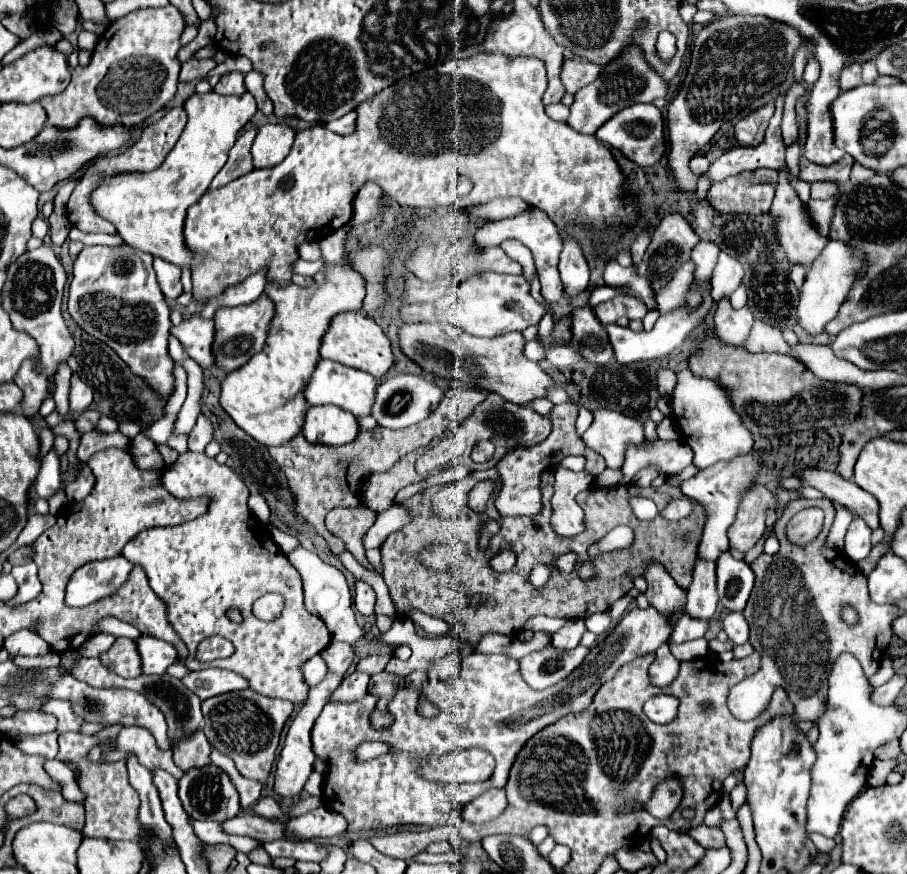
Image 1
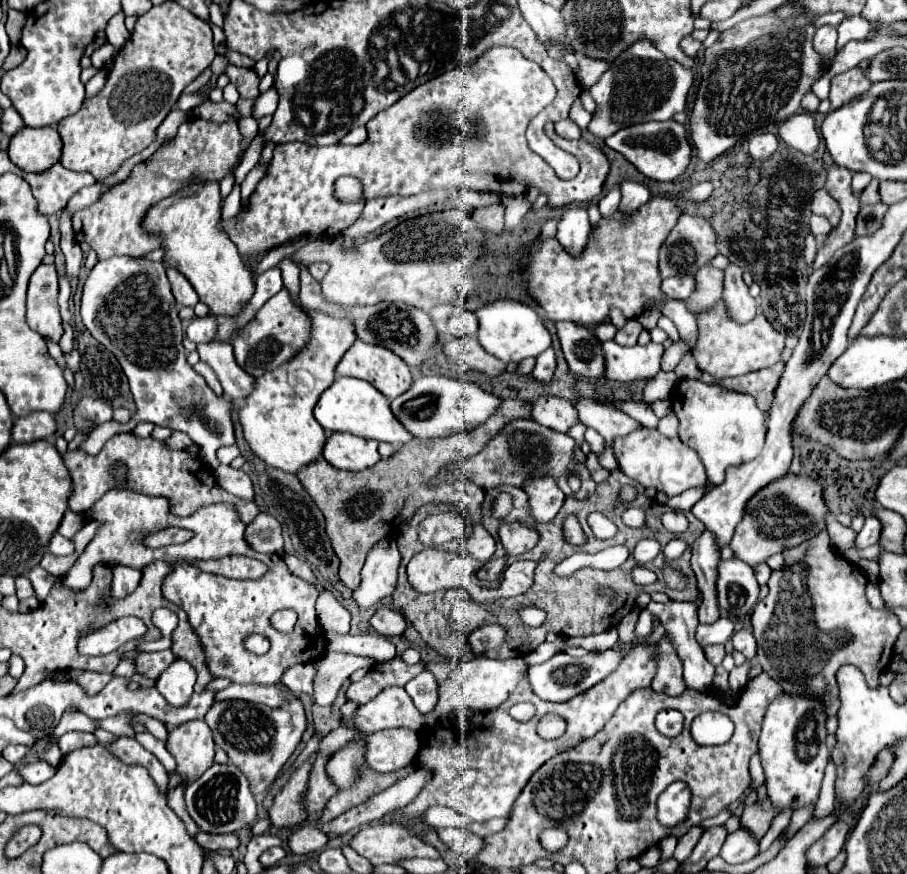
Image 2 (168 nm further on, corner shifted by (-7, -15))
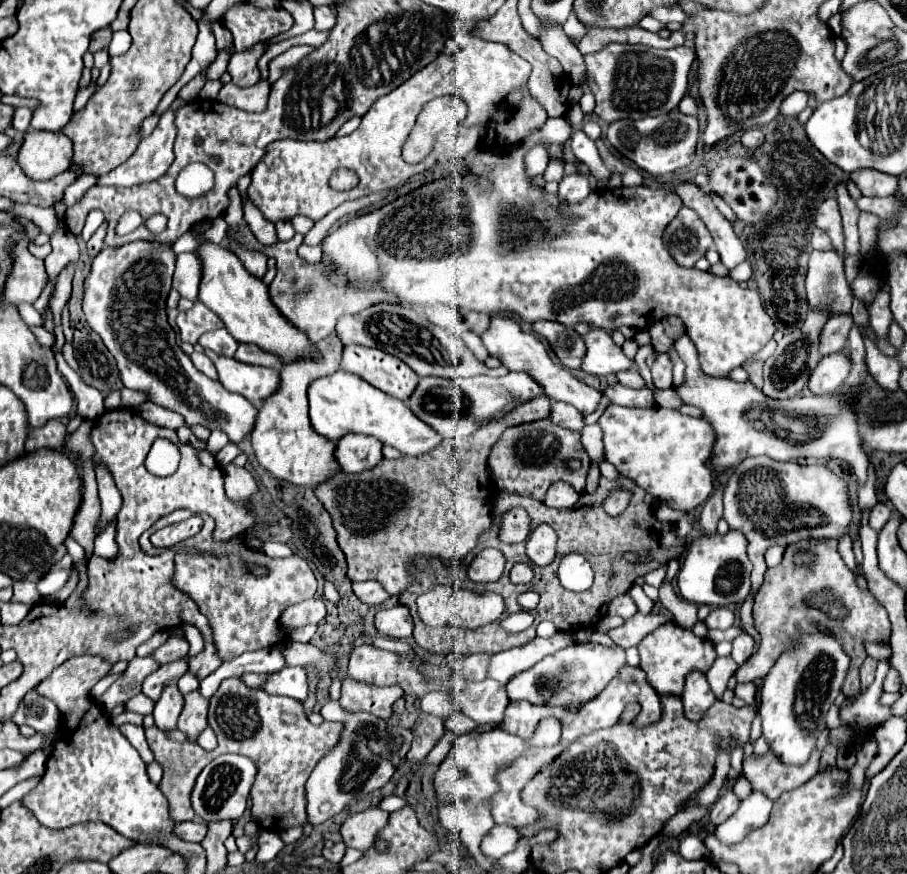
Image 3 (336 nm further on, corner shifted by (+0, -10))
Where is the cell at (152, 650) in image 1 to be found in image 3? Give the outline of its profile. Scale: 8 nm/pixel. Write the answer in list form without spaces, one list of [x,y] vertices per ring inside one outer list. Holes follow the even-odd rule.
[[[167,686],[161,694],[161,698],[155,702],[155,710],[153,710],[155,726],[165,734],[175,730],[181,710],[183,710],[183,696],[181,696],[179,688]]]

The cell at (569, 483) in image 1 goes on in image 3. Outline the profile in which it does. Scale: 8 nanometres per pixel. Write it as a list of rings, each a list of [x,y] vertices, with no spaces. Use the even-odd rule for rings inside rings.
[[[549,418],[505,430],[505,434],[493,446],[489,456],[489,472],[501,490],[509,494],[535,498],[539,502],[543,502],[547,488],[557,480],[571,482],[577,492],[583,492],[587,470],[589,470],[589,456],[581,446],[579,434],[555,426]],[[567,460],[583,460],[583,466],[579,470],[571,470],[567,466]]]

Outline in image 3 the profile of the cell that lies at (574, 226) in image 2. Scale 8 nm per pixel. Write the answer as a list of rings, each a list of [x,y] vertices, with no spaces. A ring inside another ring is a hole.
[[[579,172],[563,176],[563,180],[559,182],[559,198],[561,200],[581,202],[583,198],[587,198],[589,192],[591,192],[589,180],[587,180],[587,176],[583,176]]]

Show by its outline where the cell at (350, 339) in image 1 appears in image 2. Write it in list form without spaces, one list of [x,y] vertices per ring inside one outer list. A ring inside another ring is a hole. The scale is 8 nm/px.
[[[356,339],[354,345],[344,353],[336,367],[336,373],[368,381],[390,401],[402,395],[412,383],[408,365],[402,363],[402,359],[394,355],[394,351],[362,343],[362,339]]]

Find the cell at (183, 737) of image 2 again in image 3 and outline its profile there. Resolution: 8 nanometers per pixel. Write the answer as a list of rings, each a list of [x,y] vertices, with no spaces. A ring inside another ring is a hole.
[[[199,690],[185,694],[185,706],[179,716],[179,730],[185,732],[191,742],[195,742],[199,732],[207,726],[207,706],[209,700],[203,698]]]

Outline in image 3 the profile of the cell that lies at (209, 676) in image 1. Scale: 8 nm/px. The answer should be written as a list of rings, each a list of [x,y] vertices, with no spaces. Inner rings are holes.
[[[285,666],[281,672],[273,674],[263,686],[265,692],[269,694],[281,694],[281,696],[291,696],[299,702],[305,702],[309,696],[309,682],[307,682],[307,670],[303,666],[289,668]]]

